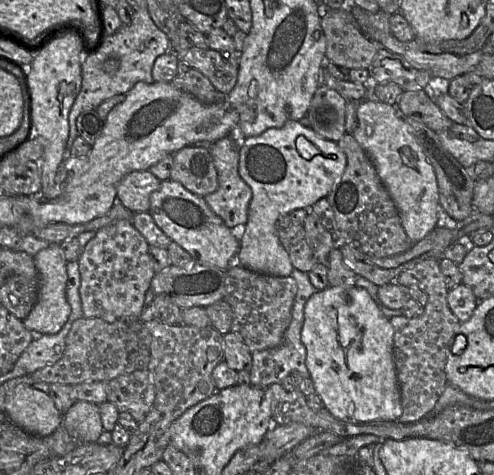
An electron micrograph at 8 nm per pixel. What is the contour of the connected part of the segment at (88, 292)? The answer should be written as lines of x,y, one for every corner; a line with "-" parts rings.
121,220
96,231
78,259
83,317
106,322
139,320
145,294
155,276
149,246
132,221

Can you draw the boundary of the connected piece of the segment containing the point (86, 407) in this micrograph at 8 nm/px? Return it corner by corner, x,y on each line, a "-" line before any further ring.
76,401
62,416
61,425
78,444
96,443
104,431
98,405

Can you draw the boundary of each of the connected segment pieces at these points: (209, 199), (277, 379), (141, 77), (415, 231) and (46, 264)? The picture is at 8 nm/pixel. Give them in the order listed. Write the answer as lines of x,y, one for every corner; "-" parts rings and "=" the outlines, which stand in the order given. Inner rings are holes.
228,134
224,138
216,142
213,142
212,144
195,144
195,145
207,145
210,154
213,157
214,164
218,173
219,186
215,192
208,194
207,196
204,197
205,201
212,209
212,211
216,215
218,215
230,229
233,229
237,226
243,226
247,223
249,205
252,199
252,190
250,186
239,175
239,171
238,171
239,149
232,136
233,134
=
294,268
291,276
297,283
297,292
292,307
291,322
284,332
281,343
274,347
252,352
252,367
249,371
250,384
266,388
271,384
280,384
293,371
299,372
304,378
310,378
306,366
306,348
301,341
301,330
304,323
304,306
307,300
317,291
309,280
308,273
=
148,10
134,11
130,25
122,27
112,35
107,35
102,47
90,56
82,59
82,84
69,112
69,136
67,140
67,157
73,141
78,137
76,119
86,110
97,109
105,100
118,95
127,94
137,82
153,83
152,69
156,58
171,50
168,36
157,27
-
107,59
118,59
119,67
115,73
104,70
=
367,97
358,102
356,113
358,125
351,135
374,165
378,177
395,204
408,238
413,244
417,243
437,227
438,214
443,210
439,203
439,190
434,169
410,131
408,124
404,121
403,115
395,106
379,102
373,97
=
50,244
34,255
33,259
40,279
39,297
28,317
22,322
34,334
35,338
35,334
48,335
59,332
69,318
71,306
66,296
67,261
61,246
59,244

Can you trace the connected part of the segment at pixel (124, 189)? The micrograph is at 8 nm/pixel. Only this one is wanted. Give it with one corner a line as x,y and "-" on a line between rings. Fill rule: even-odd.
149,170
133,171
125,175
117,186
117,198
133,213
149,212
151,194
161,180

